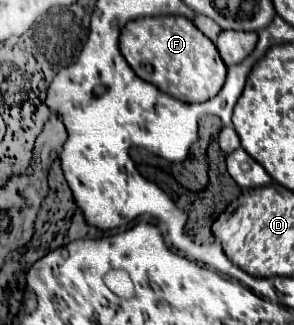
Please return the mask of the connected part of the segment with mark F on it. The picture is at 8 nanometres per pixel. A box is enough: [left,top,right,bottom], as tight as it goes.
[121,17,227,103]

